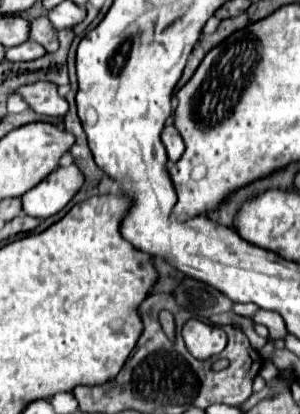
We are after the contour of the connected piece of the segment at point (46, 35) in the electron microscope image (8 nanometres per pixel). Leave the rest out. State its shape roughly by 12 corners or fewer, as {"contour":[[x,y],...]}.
{"contour":[[47,17],[31,21],[29,39],[45,51],[55,51],[59,41]]}

